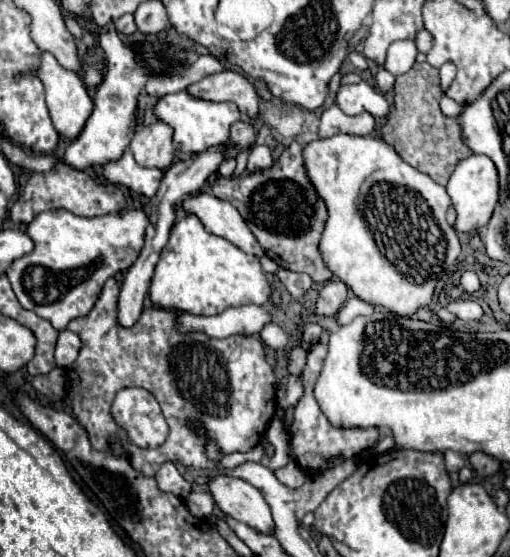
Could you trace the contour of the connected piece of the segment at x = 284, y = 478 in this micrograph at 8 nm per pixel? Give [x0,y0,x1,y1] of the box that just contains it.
[275,460,305,488]

